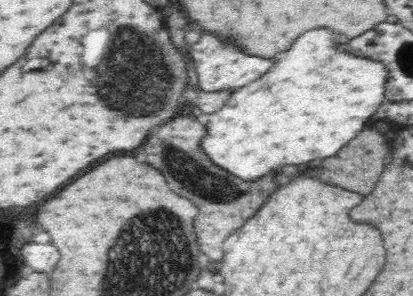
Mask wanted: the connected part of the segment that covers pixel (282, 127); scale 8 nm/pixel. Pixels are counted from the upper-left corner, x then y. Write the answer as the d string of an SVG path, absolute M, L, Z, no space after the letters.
M328 27L302 33L294 45L280 53L276 63L264 77L240 87L220 109L205 114L207 134L201 145L212 162L243 180L255 180L283 165L307 164L336 155L355 135L370 124L370 117L385 101L390 70L384 60L360 57L344 49L336 41L336 33Z

